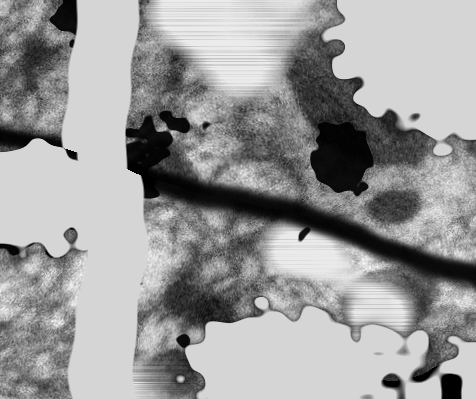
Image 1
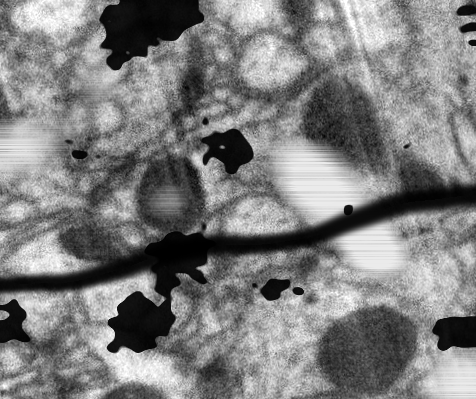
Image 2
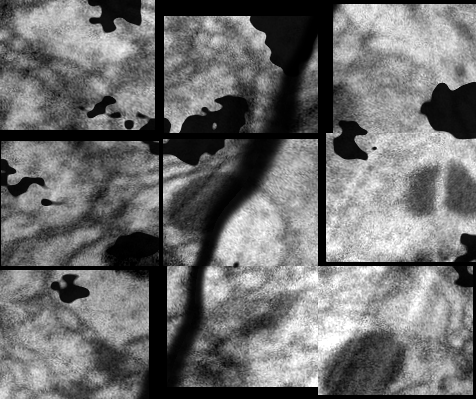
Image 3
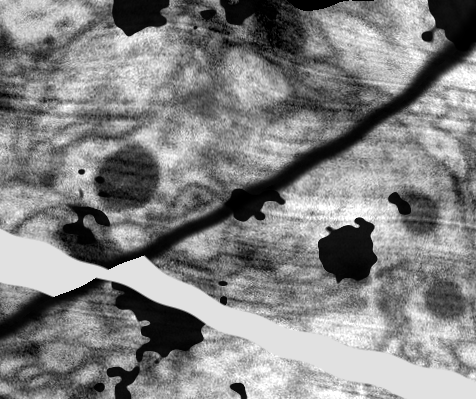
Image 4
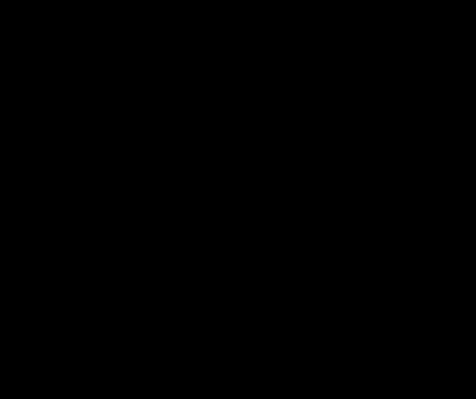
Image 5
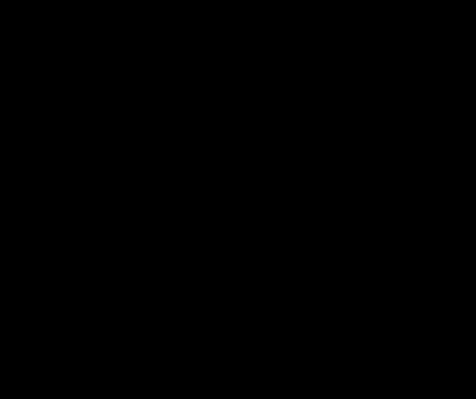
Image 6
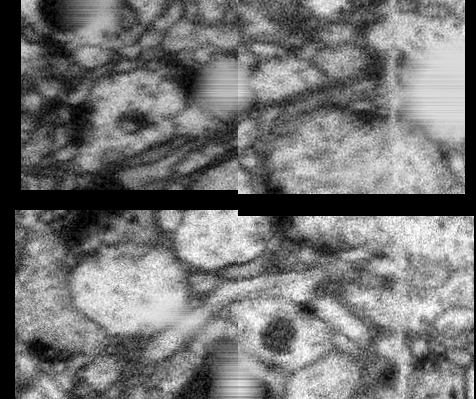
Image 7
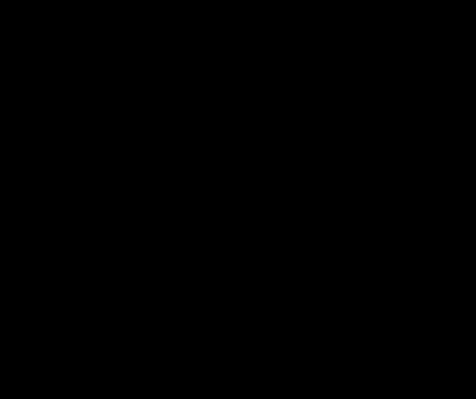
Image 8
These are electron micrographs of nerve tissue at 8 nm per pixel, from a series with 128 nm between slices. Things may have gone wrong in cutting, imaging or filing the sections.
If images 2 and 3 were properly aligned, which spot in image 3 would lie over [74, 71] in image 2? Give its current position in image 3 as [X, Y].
[88, 77]

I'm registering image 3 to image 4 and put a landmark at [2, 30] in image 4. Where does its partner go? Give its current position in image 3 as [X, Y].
[53, 54]

